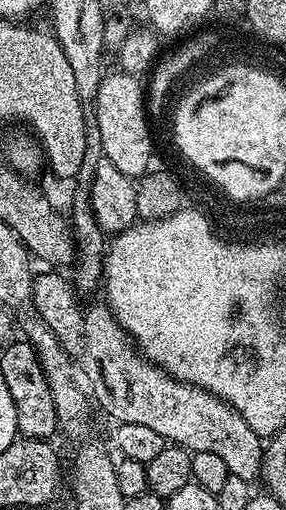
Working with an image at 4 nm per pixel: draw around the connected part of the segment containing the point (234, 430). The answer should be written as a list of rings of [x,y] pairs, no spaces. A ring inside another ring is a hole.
[[[45,271],[49,272],[33,278],[32,311],[51,326],[62,348],[70,354],[77,354],[81,348],[79,368],[84,379],[85,376],[89,379],[88,387],[96,407],[98,404],[113,422],[147,426],[170,445],[184,448],[190,454],[215,454],[227,465],[229,474],[238,478],[253,482],[260,477],[261,459],[265,453],[262,437],[247,426],[244,418],[234,412],[226,400],[168,376],[159,365],[146,360],[104,303],[91,305],[81,316],[77,309],[79,296],[72,283],[57,273],[60,271]]]

